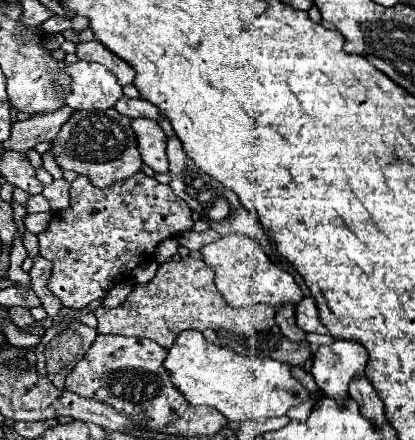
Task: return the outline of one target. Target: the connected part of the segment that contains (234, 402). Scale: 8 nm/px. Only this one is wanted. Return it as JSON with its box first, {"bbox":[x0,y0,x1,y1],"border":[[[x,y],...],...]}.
{"bbox":[164,331,308,421],"border":[[[184,331],[178,335],[176,343],[168,349],[168,357],[164,367],[172,375],[172,383],[182,391],[190,405],[208,405],[220,411],[230,421],[246,421],[246,419],[260,419],[260,417],[282,417],[290,407],[298,407],[308,399],[306,389],[288,373],[288,365],[274,361],[270,357],[246,357],[232,353],[224,347],[216,347],[206,343],[200,331]]]}

